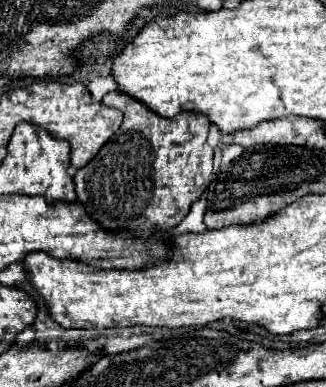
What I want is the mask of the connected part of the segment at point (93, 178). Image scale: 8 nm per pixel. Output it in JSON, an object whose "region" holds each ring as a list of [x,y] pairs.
{"region":[[[118,91],[108,93],[102,103],[120,109],[124,121],[98,155],[74,173],[76,203],[80,203],[88,217],[92,217],[104,231],[130,231],[134,237],[150,237],[174,229],[208,187],[212,175],[212,147],[206,143],[210,121],[200,113],[180,113],[172,119],[164,119],[152,113],[144,103]]]}

